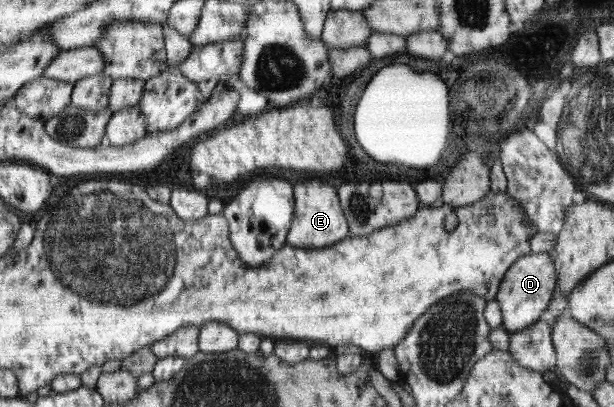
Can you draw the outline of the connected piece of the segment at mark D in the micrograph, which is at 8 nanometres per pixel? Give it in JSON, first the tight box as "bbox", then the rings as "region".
{"bbox":[496,253,557,333],"region":[[[530,253],[517,259],[507,269],[496,296],[502,314],[502,328],[515,333],[536,324],[542,314],[547,312],[557,281],[555,262],[548,253]]]}

